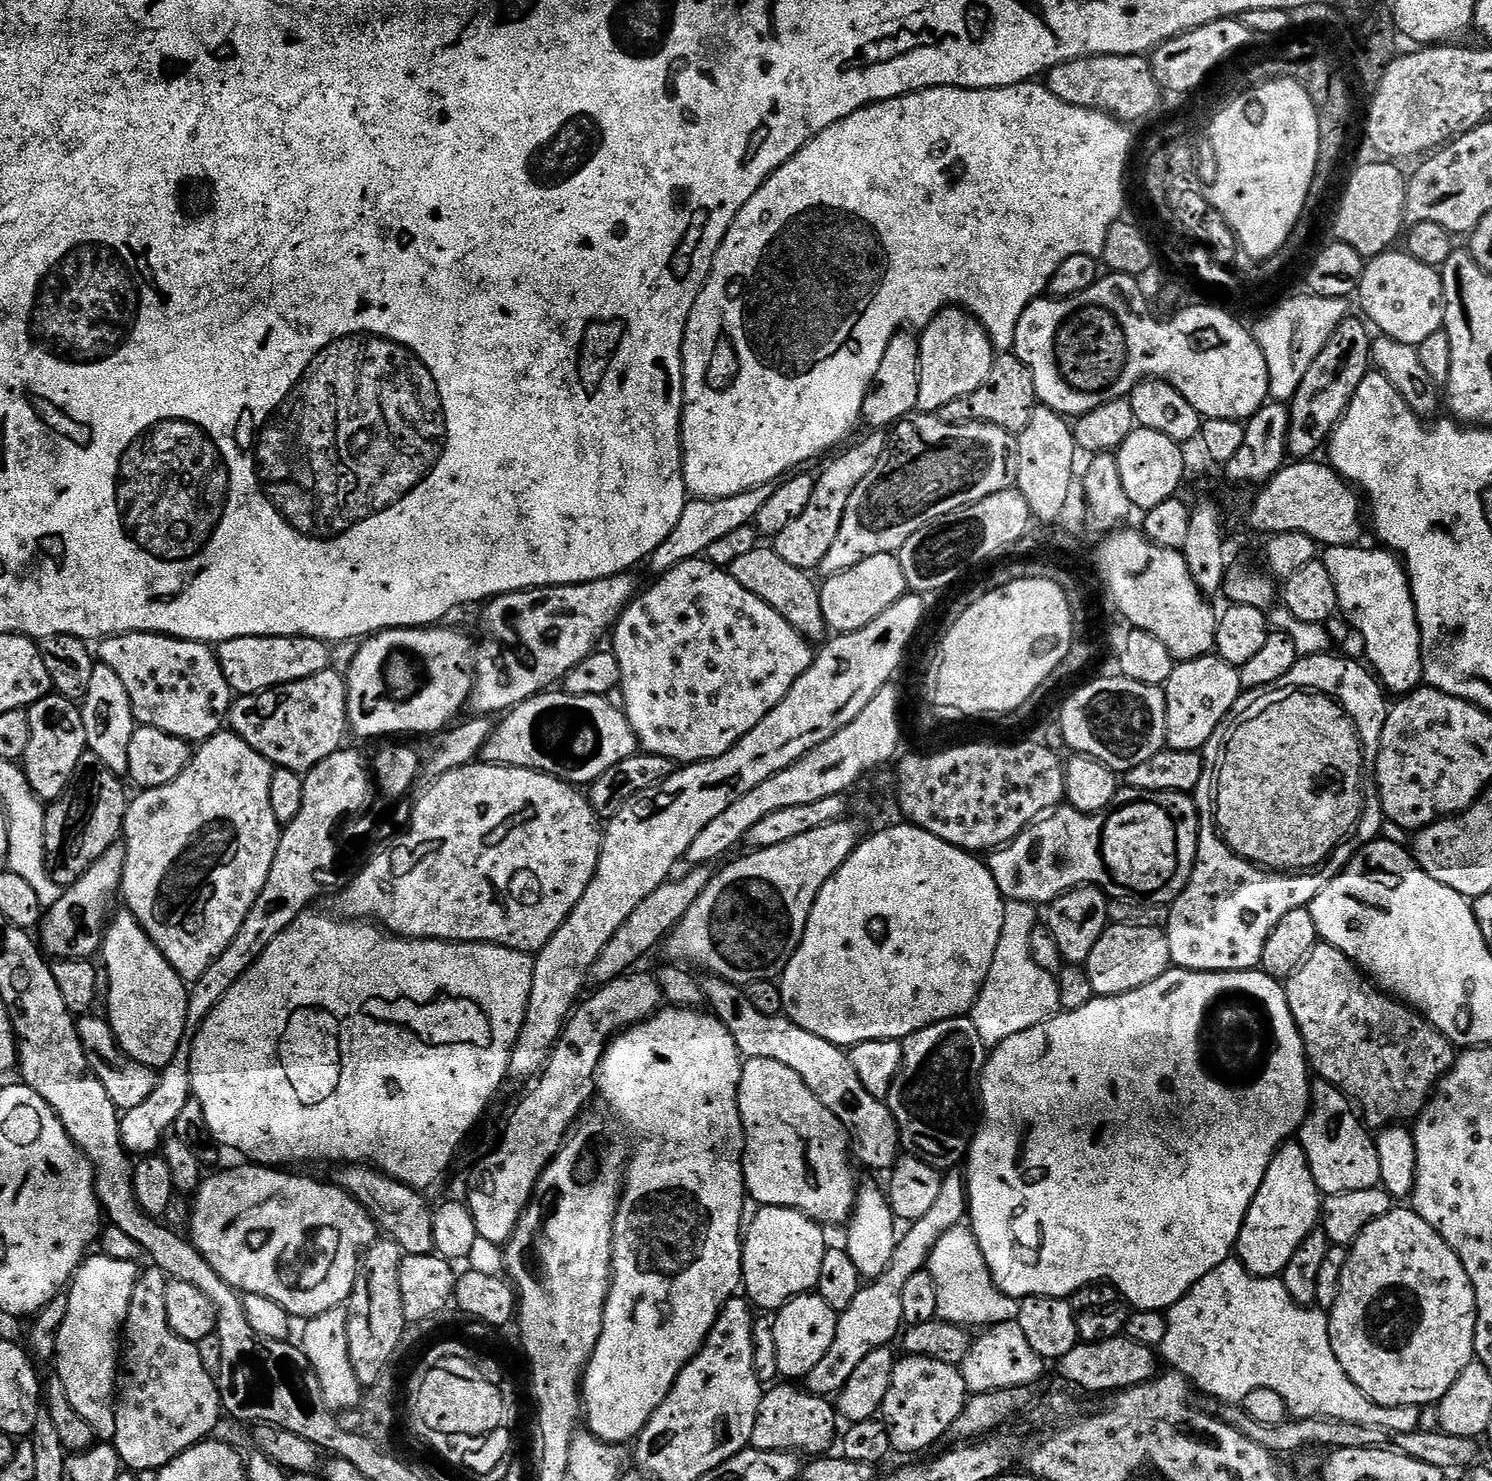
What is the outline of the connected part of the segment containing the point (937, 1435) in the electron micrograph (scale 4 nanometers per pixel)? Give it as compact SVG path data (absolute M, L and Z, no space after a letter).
M905 1355L903 1359L897 1359L893 1366L892 1385L884 1398L882 1419L890 1434L893 1453L924 1452L948 1436L970 1393L957 1365L938 1362L929 1356Z

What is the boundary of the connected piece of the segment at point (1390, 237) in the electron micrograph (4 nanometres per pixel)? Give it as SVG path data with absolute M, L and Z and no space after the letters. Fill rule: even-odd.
M1380 163L1384 164L1364 164L1353 170L1340 196L1336 221L1332 224L1332 232L1336 235L1333 237L1339 243L1354 246L1354 250L1358 250L1358 254L1365 258L1381 256L1383 252L1389 251L1399 236L1401 239L1406 228L1408 176L1400 169L1403 167L1395 163Z

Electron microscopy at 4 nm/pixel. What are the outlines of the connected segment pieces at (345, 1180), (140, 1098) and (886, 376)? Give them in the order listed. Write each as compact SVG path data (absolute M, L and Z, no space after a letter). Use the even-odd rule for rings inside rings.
M349 1164L341 1167L340 1172L334 1177L336 1187L341 1188L343 1192L347 1192L349 1196L353 1196L359 1204L363 1204L367 1208L368 1213L372 1215L372 1219L376 1221L379 1231L383 1233L389 1240L393 1240L398 1247L404 1252L405 1256L426 1254L433 1255L434 1252L434 1222L432 1221L433 1205L428 1205L428 1200L423 1191L418 1188L411 1188L402 1182L398 1182L392 1176L387 1176L385 1172L381 1172L371 1166L364 1167L359 1164Z
M96 1014L81 1016L77 1019L76 1029L78 1038L82 1042L82 1050L86 1050L88 1071L94 1073L98 1082L102 1082L102 1086L106 1086L106 1094L110 1094L110 1102L114 1102L114 1106L121 1113L134 1110L134 1106L142 1106L142 1102L146 1102L146 1098L154 1094L160 1081L157 1069L147 1068L142 1062L130 1058L130 1054L126 1054L120 1043L116 1041L116 1035L112 1033L107 1019L100 1017L99 1020Z
M901 330L886 346L882 362L878 365L878 374L869 386L860 411L863 423L872 430L888 430L900 423L905 416L917 411L918 382L920 381L920 341L911 331Z

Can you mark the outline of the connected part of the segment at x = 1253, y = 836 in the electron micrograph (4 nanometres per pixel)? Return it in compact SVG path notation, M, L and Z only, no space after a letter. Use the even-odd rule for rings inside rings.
M1294 692L1280 698L1277 704L1261 707L1260 711L1249 716L1247 720L1237 723L1232 737L1228 740L1228 749L1224 752L1224 761L1220 764L1220 777L1216 780L1216 826L1221 836L1227 842L1229 849L1239 859L1248 860L1252 864L1259 864L1273 872L1287 872L1300 874L1305 870L1315 869L1320 863L1347 838L1352 827L1362 820L1364 806L1364 766L1366 757L1364 746L1360 742L1360 735L1354 722L1346 714L1341 704L1328 696L1321 696L1310 692Z

